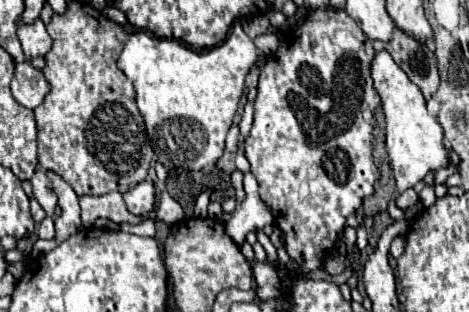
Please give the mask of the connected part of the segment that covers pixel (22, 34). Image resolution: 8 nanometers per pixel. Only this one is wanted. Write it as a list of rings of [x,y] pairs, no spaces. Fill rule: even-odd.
[[[36,18],[32,24],[20,24],[16,34],[26,58],[44,56],[52,48],[52,38],[40,18]]]

